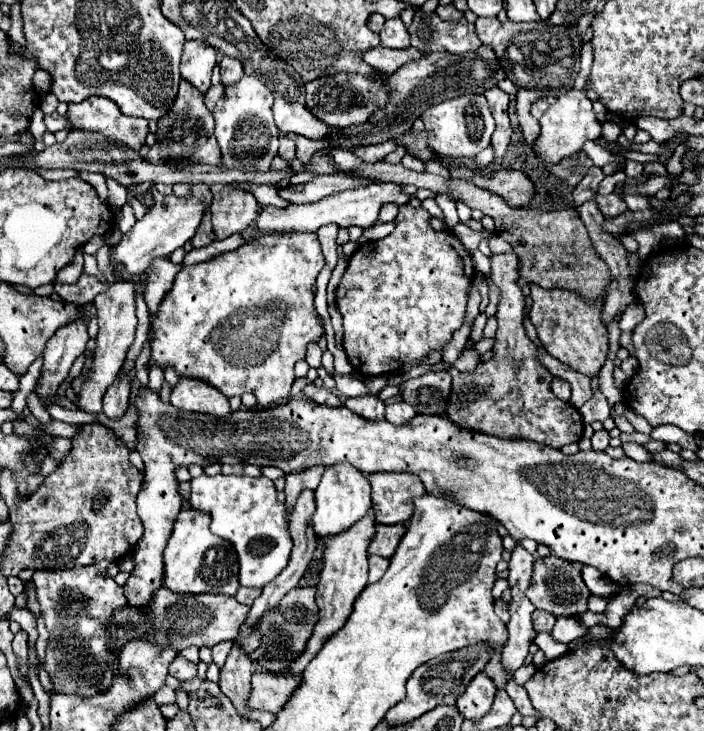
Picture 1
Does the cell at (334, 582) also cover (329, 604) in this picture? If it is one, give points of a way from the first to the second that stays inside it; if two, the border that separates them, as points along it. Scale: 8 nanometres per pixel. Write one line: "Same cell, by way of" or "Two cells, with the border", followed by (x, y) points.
Same cell, by way of (328, 595)

